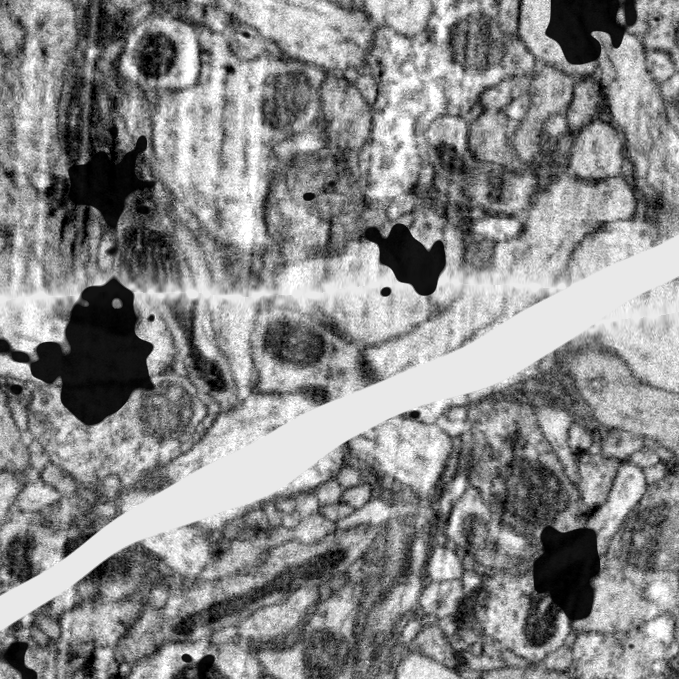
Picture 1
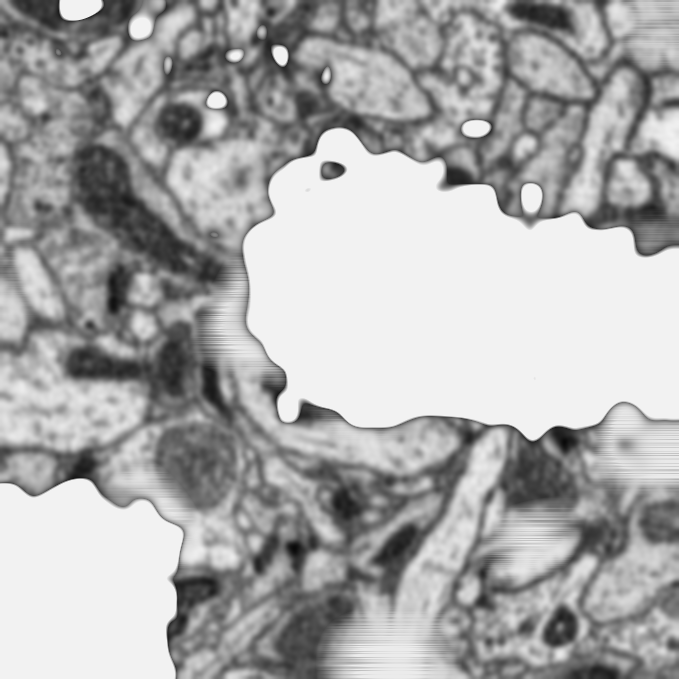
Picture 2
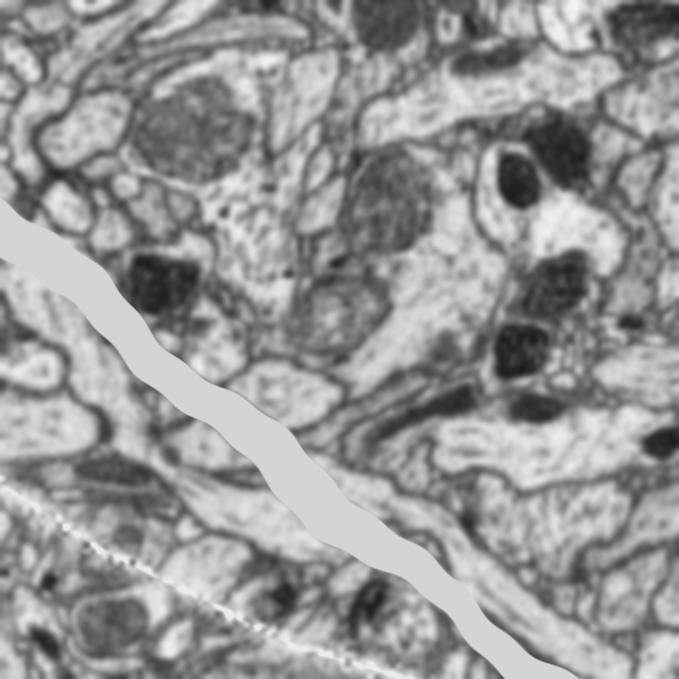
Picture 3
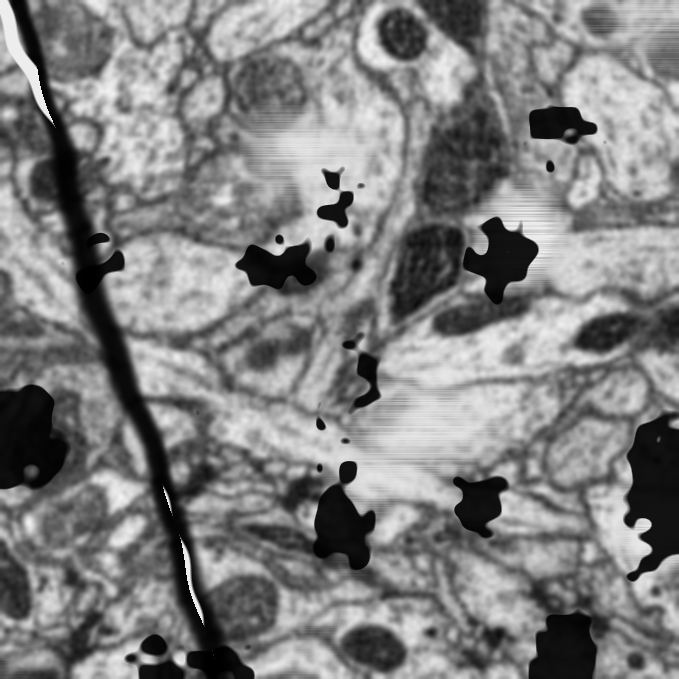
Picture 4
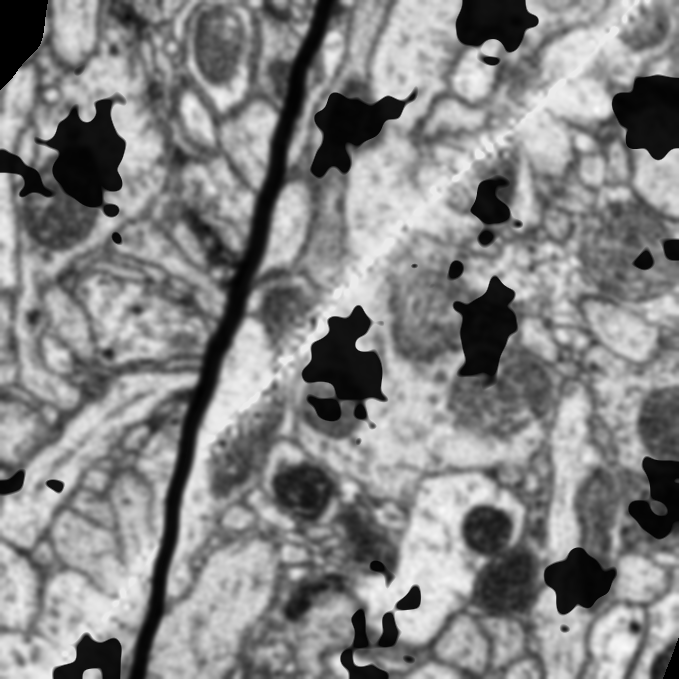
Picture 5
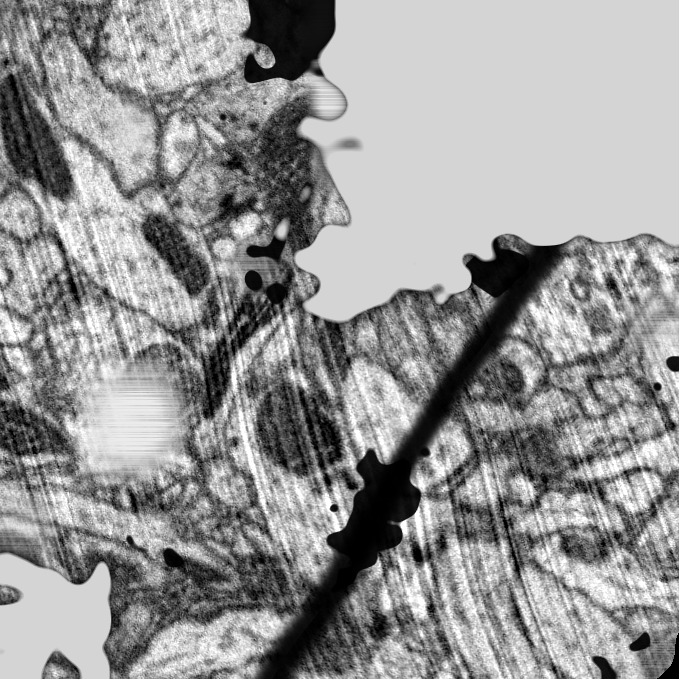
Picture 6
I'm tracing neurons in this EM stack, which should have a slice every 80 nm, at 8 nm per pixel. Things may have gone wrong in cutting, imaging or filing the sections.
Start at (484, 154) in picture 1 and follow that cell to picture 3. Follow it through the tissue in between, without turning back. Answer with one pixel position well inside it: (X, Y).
(153, 221)

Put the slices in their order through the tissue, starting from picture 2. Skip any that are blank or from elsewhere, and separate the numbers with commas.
2, 6, 1, 4, 3, 5

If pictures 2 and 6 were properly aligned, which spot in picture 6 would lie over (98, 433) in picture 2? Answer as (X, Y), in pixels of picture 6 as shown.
(120, 284)

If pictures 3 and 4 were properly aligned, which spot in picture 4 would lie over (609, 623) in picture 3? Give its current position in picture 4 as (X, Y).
(562, 486)

